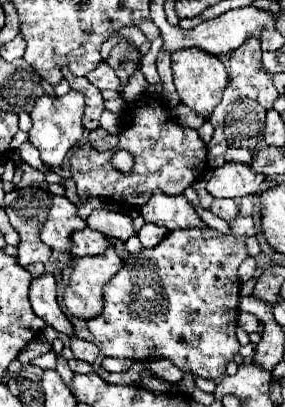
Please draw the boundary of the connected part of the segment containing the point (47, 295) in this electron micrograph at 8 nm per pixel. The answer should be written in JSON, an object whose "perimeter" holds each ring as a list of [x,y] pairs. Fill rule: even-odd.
{"perimeter":[[[43,274],[41,278],[35,278],[29,290],[29,296],[31,296],[33,312],[39,318],[43,318],[57,332],[73,336],[73,324],[57,304],[57,286],[51,274]]]}

